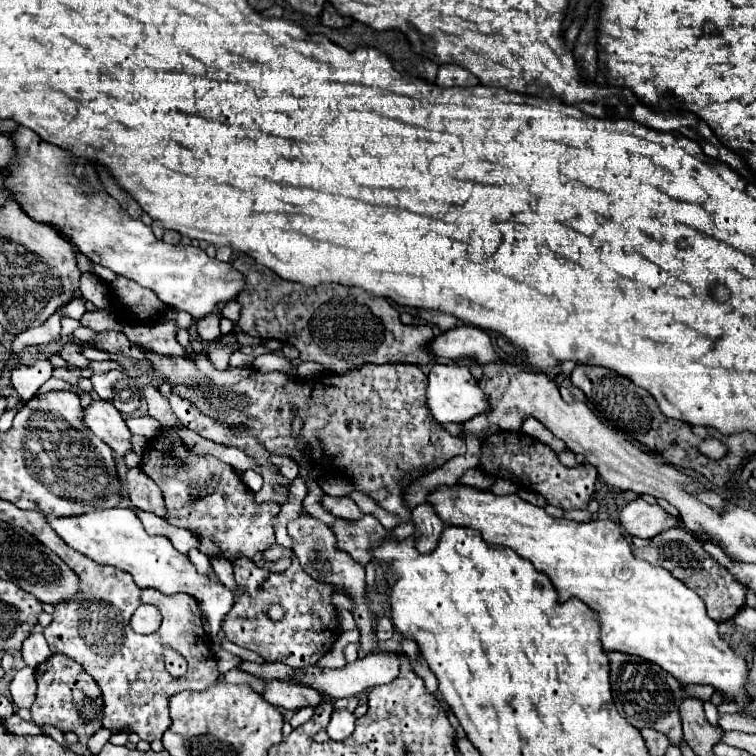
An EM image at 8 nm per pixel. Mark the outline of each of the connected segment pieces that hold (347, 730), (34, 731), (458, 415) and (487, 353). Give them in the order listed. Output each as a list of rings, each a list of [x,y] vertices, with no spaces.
[[[341,709],[341,711],[333,711],[331,713],[331,721],[327,725],[327,733],[331,739],[335,741],[341,741],[341,739],[347,739],[355,729],[355,715]]]
[[[11,715],[9,719],[5,719],[3,727],[7,727],[7,731],[11,731],[11,735],[39,735],[41,733],[39,725],[27,723],[19,715]]]
[[[435,363],[429,371],[427,405],[439,423],[465,423],[475,415],[483,415],[483,411],[487,411],[487,397],[483,391],[479,391],[479,383],[467,367]]]
[[[461,325],[435,337],[429,351],[431,355],[439,355],[445,359],[459,359],[463,355],[477,357],[479,363],[493,363],[499,359],[491,347],[489,335],[471,325]]]

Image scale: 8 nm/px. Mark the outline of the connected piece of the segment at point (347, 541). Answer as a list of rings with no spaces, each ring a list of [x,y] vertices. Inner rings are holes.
[[[365,515],[359,521],[337,519],[333,533],[337,537],[337,547],[349,553],[361,565],[371,561],[371,547],[389,535],[389,531],[371,515]]]

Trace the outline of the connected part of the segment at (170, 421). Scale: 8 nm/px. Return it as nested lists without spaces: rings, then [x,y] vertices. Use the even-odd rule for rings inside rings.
[[[145,387],[143,397],[149,405],[149,415],[155,417],[163,429],[169,427],[181,427],[177,415],[171,411],[171,405],[167,403],[167,399],[163,399],[163,395],[159,395],[159,391],[155,387]]]

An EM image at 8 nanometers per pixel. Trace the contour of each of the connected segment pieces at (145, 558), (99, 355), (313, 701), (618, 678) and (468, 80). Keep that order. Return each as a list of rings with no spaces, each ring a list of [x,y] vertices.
[[[101,509],[87,515],[77,517],[47,517],[51,527],[57,531],[57,535],[73,549],[77,549],[83,555],[89,555],[95,563],[119,567],[121,571],[127,571],[133,575],[137,587],[143,589],[157,589],[163,595],[175,595],[175,593],[187,593],[197,603],[201,613],[205,615],[205,631],[207,635],[217,635],[219,625],[223,617],[233,607],[233,593],[219,581],[213,581],[209,577],[203,577],[197,573],[195,565],[187,559],[187,555],[179,553],[167,537],[153,537],[149,535],[137,515],[131,509]]]
[[[81,345],[80,350],[89,361],[104,361],[112,359],[107,352],[100,351],[86,345]]]
[[[277,679],[273,681],[265,681],[267,689],[265,689],[265,701],[269,701],[271,705],[283,707],[283,709],[303,709],[303,707],[319,707],[323,703],[323,697],[305,685],[299,683],[279,683]]]
[[[609,651],[609,677],[611,677],[611,691],[613,691],[613,701],[615,707],[619,711],[619,715],[623,715],[633,727],[643,729],[643,727],[651,727],[663,735],[667,735],[667,739],[671,739],[671,745],[681,747],[681,717],[679,717],[679,703],[683,697],[693,695],[699,697],[701,701],[707,701],[713,693],[715,687],[707,687],[707,685],[695,685],[695,687],[679,687],[677,679],[671,679],[671,675],[667,675],[667,671],[663,671],[661,667],[657,667],[655,663],[647,663],[647,659],[635,659],[633,655],[623,655],[617,651]]]
[[[441,65],[439,67],[439,73],[437,73],[437,81],[435,81],[439,87],[471,87],[471,85],[477,85],[479,81],[475,77],[469,75],[469,71],[461,69],[459,65]]]

